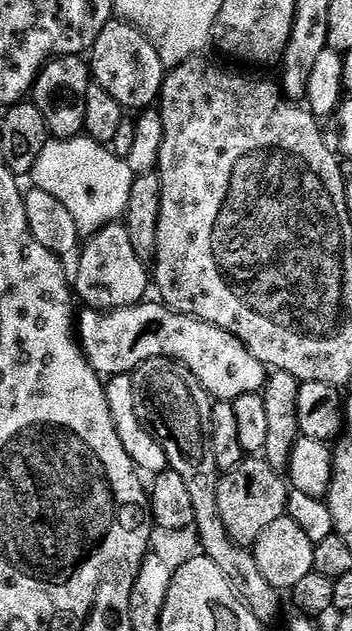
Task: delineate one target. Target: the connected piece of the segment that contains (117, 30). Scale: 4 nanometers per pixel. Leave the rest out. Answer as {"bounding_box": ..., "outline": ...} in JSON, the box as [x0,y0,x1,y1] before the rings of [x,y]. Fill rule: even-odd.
{"bounding_box":[88,19,168,110],"outline":[[[110,19],[90,49],[88,63],[93,83],[108,90],[108,94],[120,102],[122,109],[150,110],[159,103],[168,69],[160,62],[160,54],[156,54],[152,42],[148,42],[139,28],[133,28],[124,20]]]}

